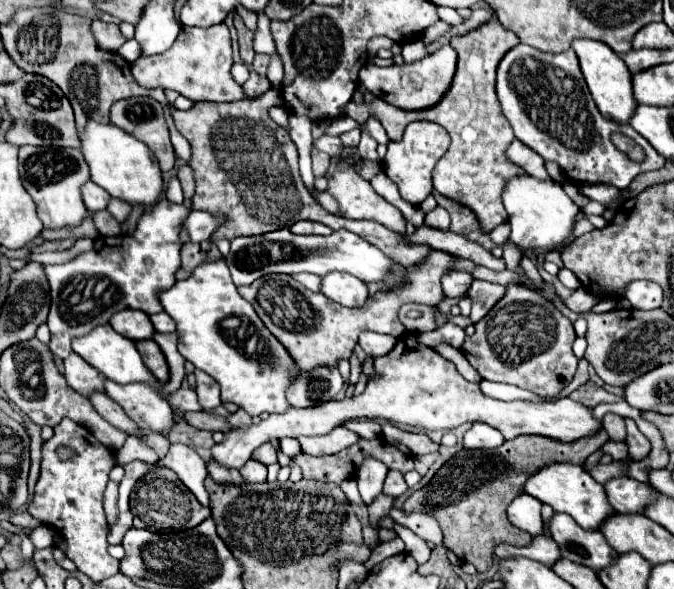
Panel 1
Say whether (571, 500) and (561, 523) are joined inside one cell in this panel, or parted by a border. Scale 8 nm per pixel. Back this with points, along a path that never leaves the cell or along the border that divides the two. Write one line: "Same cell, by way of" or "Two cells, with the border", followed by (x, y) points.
Two cells, with the border (555, 513), (568, 514), (568, 516), (571, 516), (582, 528), (588, 529), (589, 531), (600, 529)

